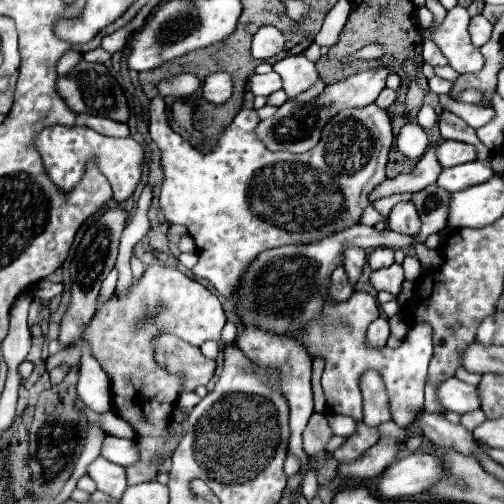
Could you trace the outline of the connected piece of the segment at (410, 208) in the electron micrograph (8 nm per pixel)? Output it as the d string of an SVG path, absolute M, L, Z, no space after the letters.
M401 202L401 204L393 206L387 222L389 222L389 228L393 232L409 234L409 236L415 236L419 232L419 226L421 226L421 220L417 216L413 202Z

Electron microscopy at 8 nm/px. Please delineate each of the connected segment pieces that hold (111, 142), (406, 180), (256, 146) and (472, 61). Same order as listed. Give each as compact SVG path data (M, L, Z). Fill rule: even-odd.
M77 122L75 128L65 128L63 124L49 126L49 128L41 130L35 140L37 140L37 150L43 158L43 166L45 166L49 180L63 194L71 192L79 184L81 176L85 174L85 164L89 164L89 160L97 162L97 168L101 168L103 176L107 176L107 180L113 188L115 204L123 204L135 192L135 188L141 180L145 152L143 152L143 146L139 142L135 142L133 138L109 138L109 136L103 136L103 134L87 128L85 124Z
M443 138L435 144L429 144L429 148L419 158L415 170L409 176L397 176L393 180L385 180L381 186L377 186L377 190L373 190L373 194L369 198L377 200L383 196L389 196L389 194L397 194L397 192L419 192L425 186L431 186L433 182L437 182L437 176L441 174L443 168L435 160L435 150L441 142L443 142Z
M163 98L151 100L149 114L151 114L149 134L161 150L161 162L165 172L159 194L163 216L171 224L187 226L191 238L197 244L199 254L199 262L193 266L193 274L209 280L211 286L231 302L237 302L237 290L241 276L245 274L245 268L249 268L249 262L253 262L263 250L287 244L319 242L325 236L333 236L345 228L355 226L363 210L371 206L365 194L367 186L371 184L371 178L377 172L379 162L377 158L381 152L381 136L377 130L377 122L389 120L389 116L375 104L337 114L333 120L329 120L327 128L323 128L321 142L305 154L269 152L253 132L255 124L260 122L253 108L241 108L235 114L231 126L225 128L217 146L207 154L199 152L177 132L171 130Z
M455 6L453 10L447 12L447 18L443 20L443 24L433 34L427 34L447 56L449 66L457 74L479 72L483 68L483 56L479 48L471 44L467 26L469 26L467 8Z

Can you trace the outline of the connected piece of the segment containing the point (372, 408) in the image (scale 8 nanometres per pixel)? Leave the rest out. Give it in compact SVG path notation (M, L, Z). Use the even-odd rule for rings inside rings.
M369 370L363 374L361 392L363 392L363 420L391 420L387 392L377 372Z

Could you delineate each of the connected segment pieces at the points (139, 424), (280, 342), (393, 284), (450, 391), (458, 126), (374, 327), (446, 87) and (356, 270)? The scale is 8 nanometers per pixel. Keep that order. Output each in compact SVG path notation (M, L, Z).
M149 266L125 296L111 296L85 328L83 340L91 344L91 354L111 378L115 412L127 420L137 434L135 442L141 450L141 460L127 468L129 484L153 480L157 476L153 458L163 450L171 450L179 434L171 422L171 410L181 390L181 376L173 376L157 366L153 358L153 338L161 332L171 332L199 347L208 340L221 340L223 326L225 312L211 290L175 268Z
M245 326L237 338L237 346L255 362L261 366L273 366L281 370L281 388L283 394L289 402L291 408L291 418L289 418L289 426L291 426L291 440L289 440L289 452L301 462L301 468L307 466L307 454L303 452L303 442L301 442L301 434L313 414L313 396L311 396L311 362L313 358L307 354L307 350L303 348L305 344L299 338L293 336L285 336L285 334L275 334L269 330L261 330L257 326Z
M393 264L389 268L381 268L377 272L371 274L371 284L377 290L387 290L391 294L399 294L401 292L401 284L403 284L403 266L401 264Z
M449 378L449 380L441 382L437 388L437 398L445 410L451 410L457 414L465 414L465 412L479 408L477 388L465 384L457 378Z
M443 110L443 112L441 112L441 116L439 116L437 126L439 126L441 136L445 136L447 140L459 140L459 142L473 144L473 146L477 148L477 154L479 154L477 158L479 158L479 160L485 160L485 158L487 158L489 148L485 148L485 146L477 140L477 136L475 136L473 128L471 128L469 124L465 124L465 122L463 122L459 116L455 116L453 112Z
M377 318L375 322L369 324L365 338L365 344L369 344L369 348L383 348L387 338L389 338L389 324L385 318Z
M433 76L433 78L429 78L429 88L435 94L447 94L451 90L451 82L449 80L443 80L439 76Z
M349 248L345 252L345 264L343 264L343 268L345 268L347 276L349 276L351 286L355 286L355 282L359 280L365 262L367 262L367 258L365 258L365 252L361 248Z

